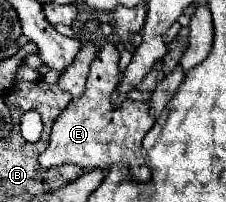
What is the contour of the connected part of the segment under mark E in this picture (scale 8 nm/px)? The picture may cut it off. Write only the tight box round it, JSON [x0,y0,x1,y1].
[40,43,154,183]

